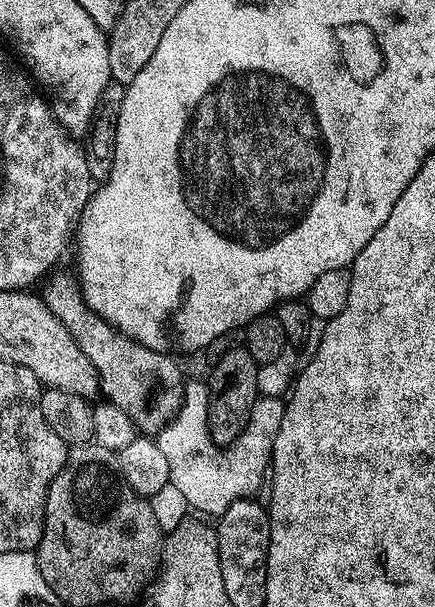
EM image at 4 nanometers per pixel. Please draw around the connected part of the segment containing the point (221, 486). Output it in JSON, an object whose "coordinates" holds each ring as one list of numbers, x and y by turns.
{"coordinates":[[189,380,184,387,184,400,180,409,158,434,166,463,170,467,170,485,192,509,209,513,212,519,226,512,230,503,243,501,256,495,260,484,265,484,270,473,274,439,282,427,285,402,279,397,257,396,248,416,246,427,235,439,221,447,211,439,200,441,202,433,202,385]]}

